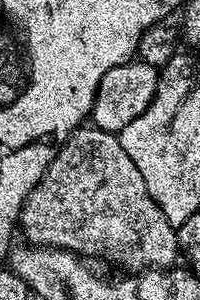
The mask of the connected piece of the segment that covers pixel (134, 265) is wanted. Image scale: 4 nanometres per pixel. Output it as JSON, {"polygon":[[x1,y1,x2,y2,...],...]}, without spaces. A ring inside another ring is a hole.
{"polygon":[[81,125,73,131,72,135,62,144,53,154,50,165,46,169,46,173,38,181,38,185,34,185,34,189,26,197,26,201,20,210,20,218,18,220,19,230,24,230,24,235,29,244,37,247,57,247,63,251,73,251,75,255,81,257,89,257,88,255,97,255,100,259,105,259,108,263,117,263,118,266,124,267,125,272,139,273,149,269,168,269,173,266,172,263,178,259,180,255,179,243,176,240,176,230,170,225,170,221,166,221,166,217,162,213,162,209,158,209,158,205,154,201,154,197,150,197,150,193,146,189,146,181,142,181,142,173,138,173,138,169,134,166,134,161,130,161,126,149,122,149,119,134,111,131,103,131,91,125]]}

